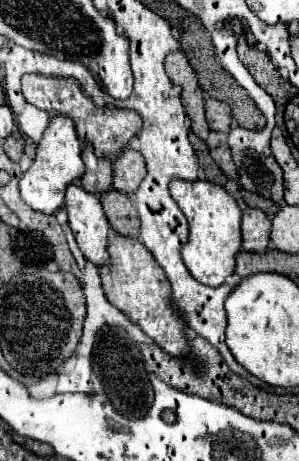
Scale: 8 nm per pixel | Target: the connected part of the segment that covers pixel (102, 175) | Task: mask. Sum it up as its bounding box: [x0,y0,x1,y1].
[81,145,113,197]

